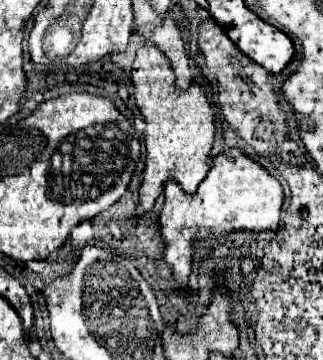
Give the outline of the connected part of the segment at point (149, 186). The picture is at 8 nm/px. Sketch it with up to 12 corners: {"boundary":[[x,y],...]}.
{"boundary":[[136,52],[146,118],[138,214],[168,178],[196,192],[210,172],[216,116],[206,90],[174,86],[170,58]]}

